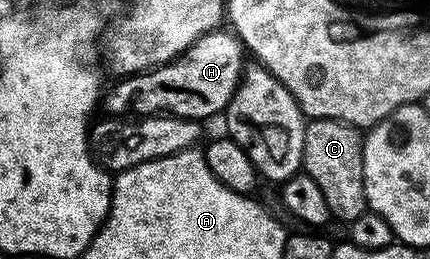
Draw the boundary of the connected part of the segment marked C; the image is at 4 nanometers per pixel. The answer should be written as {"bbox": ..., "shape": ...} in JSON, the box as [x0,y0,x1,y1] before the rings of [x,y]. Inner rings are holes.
{"bbox":[303,119,367,221],"shape":[[[309,119],[306,122],[303,171],[323,189],[327,209],[334,220],[352,221],[367,210],[362,142],[362,132],[349,123],[340,123],[337,119]]]}

